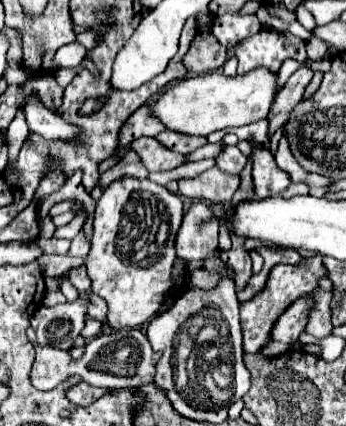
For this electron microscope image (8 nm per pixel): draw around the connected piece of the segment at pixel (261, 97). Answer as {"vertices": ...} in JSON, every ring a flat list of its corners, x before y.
{"vertices":[[256,68,248,74,226,76,222,72,206,72,198,76,188,76,168,90,160,94,156,102,152,102,152,112,158,116,170,130,208,136,216,130,252,124,260,118,266,118,270,108,276,102,278,84,276,74,264,68]]}

